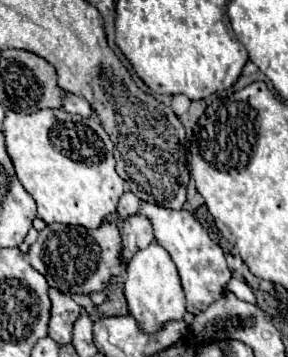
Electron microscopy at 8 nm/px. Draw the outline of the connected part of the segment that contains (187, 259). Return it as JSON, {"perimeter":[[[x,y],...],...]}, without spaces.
{"perimeter":[[[140,203],[138,213],[150,219],[156,241],[170,253],[170,257],[178,269],[182,289],[186,293],[186,311],[198,313],[200,309],[204,309],[206,305],[216,301],[226,291],[232,271],[226,265],[222,247],[208,237],[206,229],[198,223],[198,219],[186,209],[174,211],[174,209],[164,209],[164,207],[150,205],[150,203]]]}

